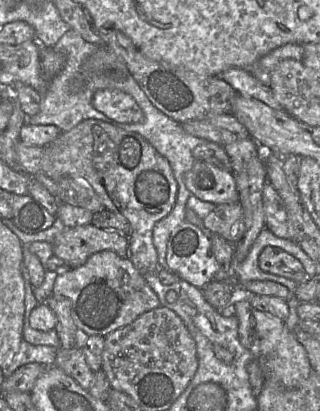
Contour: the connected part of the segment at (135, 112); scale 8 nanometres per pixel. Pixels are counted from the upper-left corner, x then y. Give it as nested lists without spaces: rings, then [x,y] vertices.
[[[100,89],[92,99],[93,107],[121,123],[140,123],[144,113],[129,94],[116,89]]]

